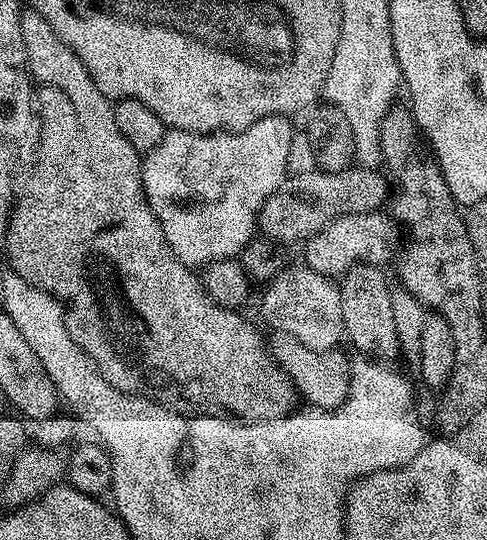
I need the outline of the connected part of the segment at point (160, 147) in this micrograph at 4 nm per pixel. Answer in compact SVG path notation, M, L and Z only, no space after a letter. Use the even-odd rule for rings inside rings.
M277 114L276 116L268 116L264 120L256 120L256 124L252 124L243 130L236 130L233 134L193 134L187 130L167 129L164 140L160 140L160 144L156 144L156 148L152 148L149 154L143 157L142 183L144 184L146 199L164 232L164 240L168 240L168 248L172 248L174 255L185 266L205 268L212 262L234 258L241 255L242 249L255 237L258 213L264 204L264 200L268 200L268 196L272 196L272 192L276 192L276 188L280 188L280 184L287 178L288 171L291 169L291 167L289 168L290 149L294 146L294 130L290 127L290 122L289 117Z

